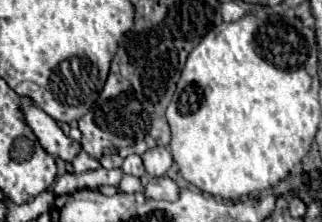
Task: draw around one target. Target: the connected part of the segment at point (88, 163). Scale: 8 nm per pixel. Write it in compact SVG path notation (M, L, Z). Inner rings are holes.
M80 151L80 153L76 155L76 159L72 161L72 165L74 165L74 171L76 171L76 173L88 171L88 169L98 169L98 167L100 167L100 163L98 163L96 159L92 159L90 155L86 155L86 151Z

